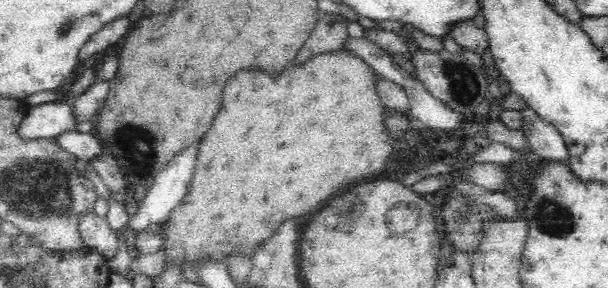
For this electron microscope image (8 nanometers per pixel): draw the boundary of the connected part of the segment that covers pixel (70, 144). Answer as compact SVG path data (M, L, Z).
M73 130L62 133L57 137L58 144L69 153L81 160L92 160L101 154L107 154L106 149L102 146L101 140L96 136L94 131L80 133Z

